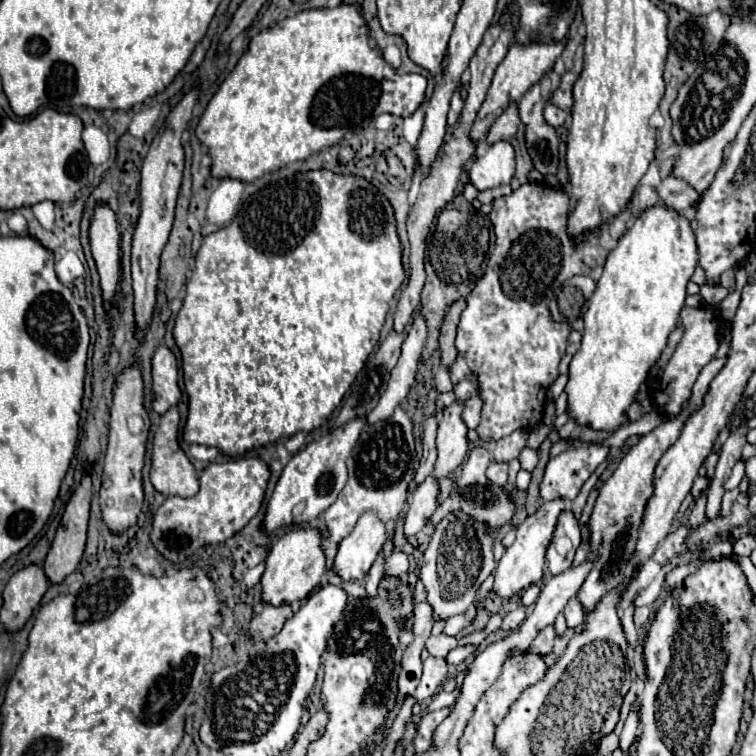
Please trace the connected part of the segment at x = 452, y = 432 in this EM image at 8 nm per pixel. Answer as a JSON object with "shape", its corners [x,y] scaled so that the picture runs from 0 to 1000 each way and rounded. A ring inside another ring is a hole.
{"shape":[[[602,525],[602,530],[586,541],[578,573],[581,604],[575,612],[575,628],[581,628],[581,634],[602,623],[620,599],[620,581],[618,581],[620,567],[615,562],[612,544],[615,544],[615,528],[607,525]]]}

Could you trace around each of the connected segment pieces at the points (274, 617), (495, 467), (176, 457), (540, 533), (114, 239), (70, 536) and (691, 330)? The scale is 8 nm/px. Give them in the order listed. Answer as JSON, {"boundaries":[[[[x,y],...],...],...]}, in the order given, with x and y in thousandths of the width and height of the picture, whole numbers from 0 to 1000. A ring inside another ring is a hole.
{"boundaries":[[[[374,795],[369,803],[353,803],[332,821],[329,845],[337,851],[356,848],[374,832],[377,821],[382,821],[388,813],[390,813],[390,806],[382,795]]],[[[649,610],[647,620],[644,620],[644,631],[657,639],[657,642],[668,642],[671,639],[671,631],[673,631],[673,612],[668,610]]],[[[226,538],[216,552],[213,560],[205,570],[205,581],[202,581],[202,602],[200,602],[200,639],[205,642],[208,649],[213,649],[216,655],[237,655],[237,657],[253,657],[263,649],[263,628],[255,618],[255,612],[250,610],[250,604],[242,599],[242,594],[237,591],[237,541]]],[[[737,657],[731,663],[721,663],[713,671],[713,679],[697,683],[694,689],[684,697],[684,713],[681,718],[668,729],[668,734],[663,737],[657,755],[655,755],[655,774],[652,779],[657,782],[660,790],[676,790],[689,779],[697,779],[705,771],[713,771],[718,763],[718,750],[721,750],[721,734],[724,734],[724,724],[731,713],[731,702],[737,694],[737,684],[747,676],[747,660]]],[[[142,271],[126,276],[120,292],[120,332],[134,364],[136,398],[139,406],[144,406],[157,369],[157,306],[152,282]]],[[[110,628],[107,639],[102,642],[99,652],[94,655],[91,665],[89,665],[89,673],[86,673],[86,681],[81,687],[81,694],[75,700],[75,708],[70,713],[70,721],[62,731],[62,739],[57,745],[57,755],[60,755],[60,763],[65,766],[65,771],[75,774],[81,771],[89,761],[94,761],[107,737],[110,737],[110,729],[112,729],[112,718],[115,718],[115,687],[118,687],[118,660],[120,660],[120,628]]],[[[903,406],[901,409],[901,427],[903,427],[903,446],[901,446],[893,467],[888,470],[888,475],[882,480],[882,488],[877,488],[874,515],[869,520],[869,536],[882,549],[896,549],[901,544],[903,533],[914,522],[914,512],[922,504],[927,488],[940,475],[946,475],[946,467],[948,467],[948,459],[951,459],[954,425],[951,425],[951,419],[946,419],[943,406],[927,406],[927,409]]]]}

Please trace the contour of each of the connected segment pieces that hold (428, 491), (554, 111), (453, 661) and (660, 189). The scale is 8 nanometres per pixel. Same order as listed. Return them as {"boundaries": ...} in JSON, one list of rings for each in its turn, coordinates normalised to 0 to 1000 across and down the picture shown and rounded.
{"boundaries":[[[[575,628],[562,631],[562,636],[552,642],[552,647],[544,657],[538,687],[536,687],[536,708],[549,708],[562,694],[562,689],[575,679],[581,642],[583,639]]],[[[726,139],[724,144],[721,144],[721,160],[729,165],[729,168],[745,168],[747,165],[747,147],[742,147],[739,142],[731,142],[731,139]]],[[[620,853],[615,856],[604,854],[602,858],[597,860],[591,869],[590,874],[594,880],[604,881],[610,876],[612,876],[616,870],[624,868],[630,861],[631,854]]],[[[882,234],[877,237],[872,245],[869,245],[869,255],[872,255],[872,263],[888,274],[888,276],[896,276],[896,279],[903,279],[903,276],[911,276],[911,274],[919,274],[925,269],[925,255],[903,237],[896,237],[896,234]]]]}

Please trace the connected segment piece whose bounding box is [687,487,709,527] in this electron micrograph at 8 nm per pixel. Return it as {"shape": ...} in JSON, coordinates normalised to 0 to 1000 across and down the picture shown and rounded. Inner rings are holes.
{"shape":[[[933,644],[930,649],[927,649],[927,655],[919,660],[919,671],[917,671],[917,676],[914,676],[914,681],[911,681],[911,697],[922,697],[930,687],[933,687],[933,668],[935,668],[935,649],[938,649],[938,644]]]}

